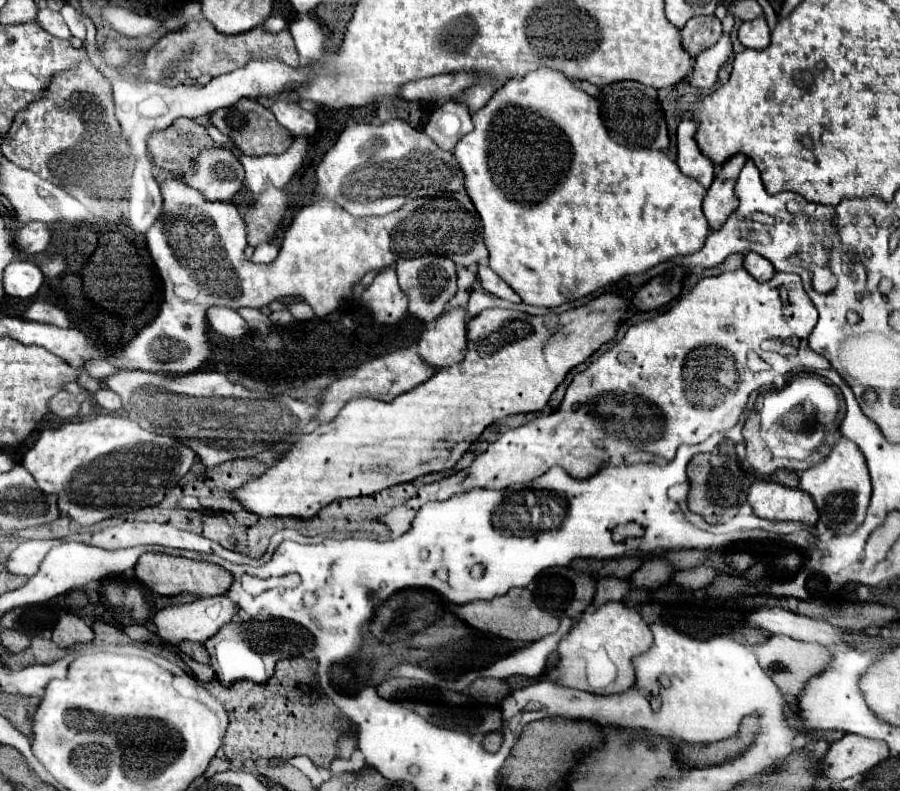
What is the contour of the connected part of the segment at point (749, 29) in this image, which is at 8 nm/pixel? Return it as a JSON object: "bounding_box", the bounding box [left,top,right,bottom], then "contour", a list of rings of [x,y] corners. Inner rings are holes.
{"bounding_box":[738,19,770,49],"contour":[[[754,19],[746,21],[738,29],[738,39],[748,49],[766,49],[770,45],[770,29],[766,25],[766,19]]]}

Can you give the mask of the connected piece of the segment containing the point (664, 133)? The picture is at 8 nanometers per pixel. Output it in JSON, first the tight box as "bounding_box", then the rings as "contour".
{"bounding_box":[596,81,668,149],"contour":[[[620,81],[602,87],[596,97],[602,113],[602,121],[614,141],[626,147],[646,147],[646,149],[666,149],[668,147],[668,129],[662,117],[658,103],[658,93],[652,87],[634,81]]]}

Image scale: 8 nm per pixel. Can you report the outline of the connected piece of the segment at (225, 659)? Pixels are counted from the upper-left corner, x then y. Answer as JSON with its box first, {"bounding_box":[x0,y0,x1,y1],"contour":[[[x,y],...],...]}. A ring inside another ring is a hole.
{"bounding_box":[204,619,312,687],"contour":[[[268,619],[268,621],[242,621],[242,623],[226,623],[214,637],[204,643],[210,653],[210,667],[216,673],[216,679],[228,687],[234,681],[248,679],[254,683],[266,683],[274,665],[280,659],[308,655],[312,649],[312,635],[308,629],[288,621],[288,619]]]}

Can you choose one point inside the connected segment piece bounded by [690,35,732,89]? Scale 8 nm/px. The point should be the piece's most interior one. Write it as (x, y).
(708, 63)

